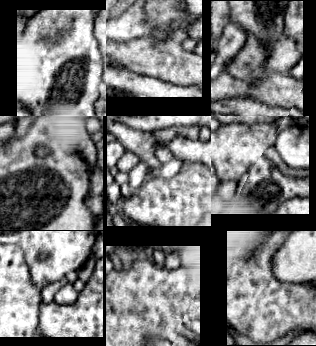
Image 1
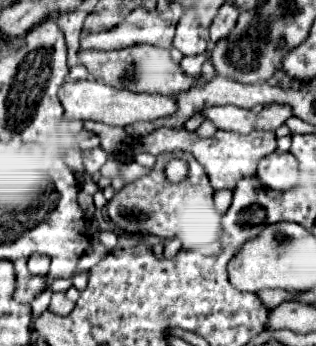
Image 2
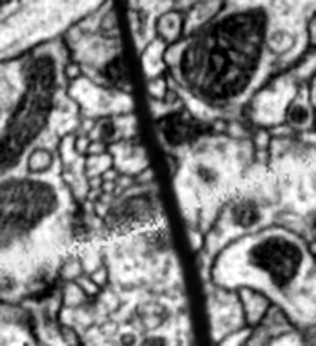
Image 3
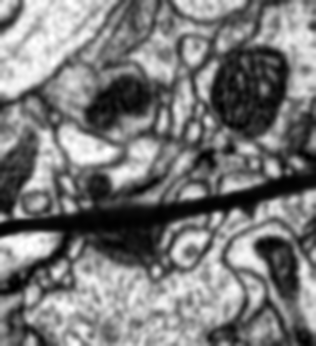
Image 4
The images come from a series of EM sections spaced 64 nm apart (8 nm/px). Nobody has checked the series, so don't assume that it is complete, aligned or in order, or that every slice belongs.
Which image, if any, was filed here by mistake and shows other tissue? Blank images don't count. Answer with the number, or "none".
none

